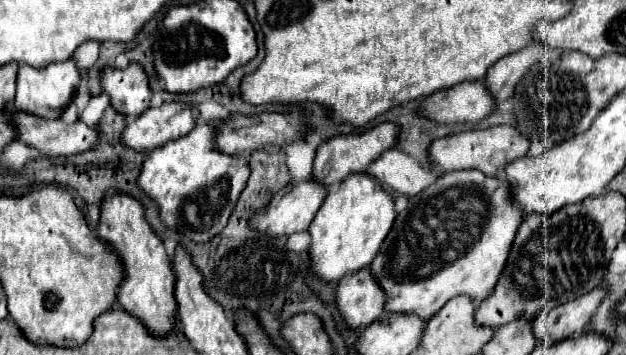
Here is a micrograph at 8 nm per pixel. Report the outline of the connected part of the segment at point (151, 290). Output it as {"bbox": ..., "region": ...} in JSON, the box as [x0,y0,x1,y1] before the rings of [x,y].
{"bbox":[97,190,177,336],"region":[[[123,190],[105,194],[105,198],[101,200],[97,236],[107,240],[119,252],[125,264],[125,280],[117,292],[121,306],[133,316],[139,316],[141,322],[157,336],[167,334],[175,322],[175,310],[177,310],[177,302],[173,298],[175,276],[171,272],[171,262],[163,240],[145,220],[143,202]]]}

